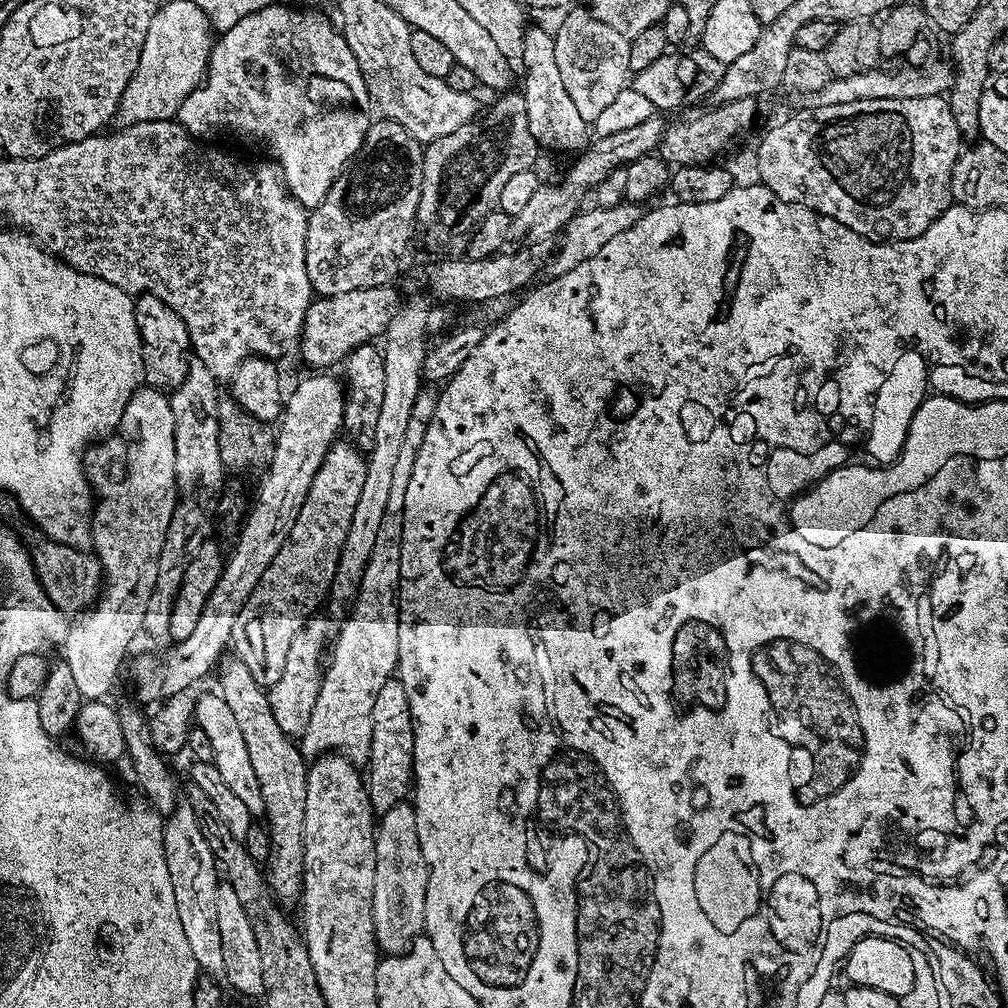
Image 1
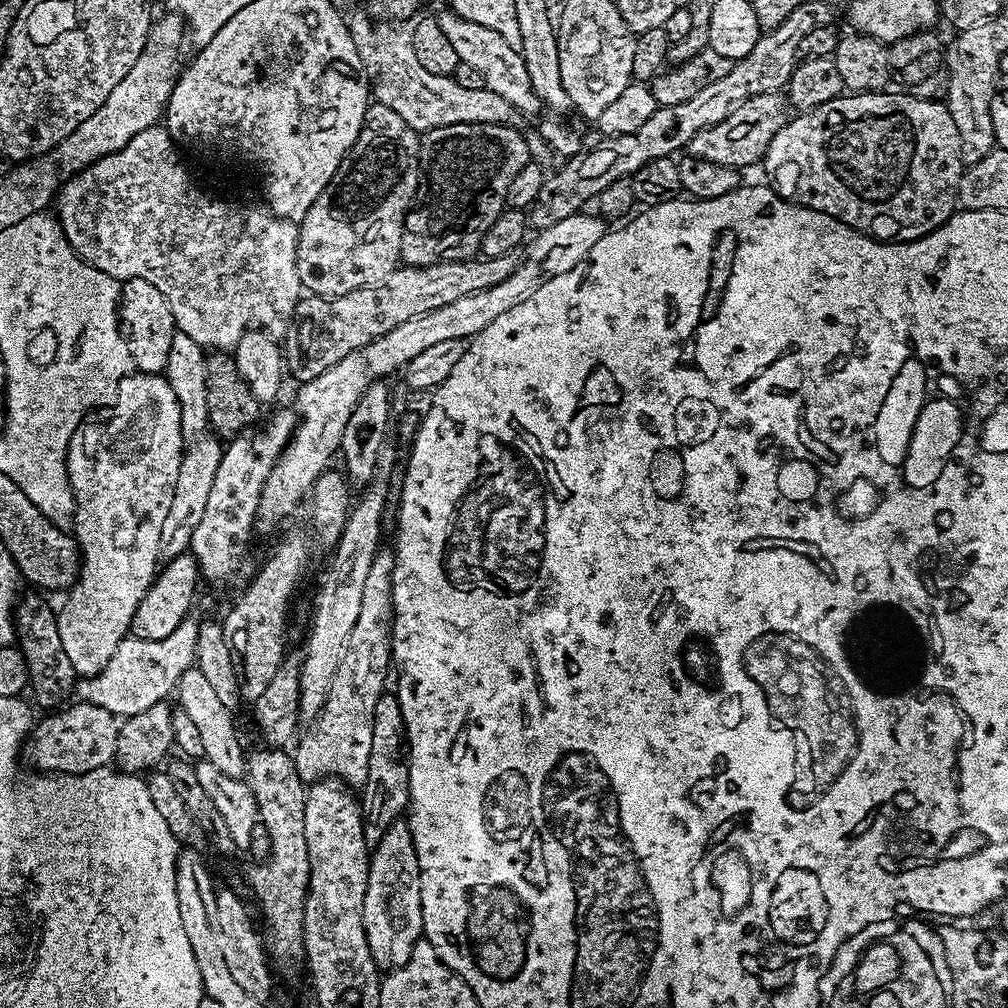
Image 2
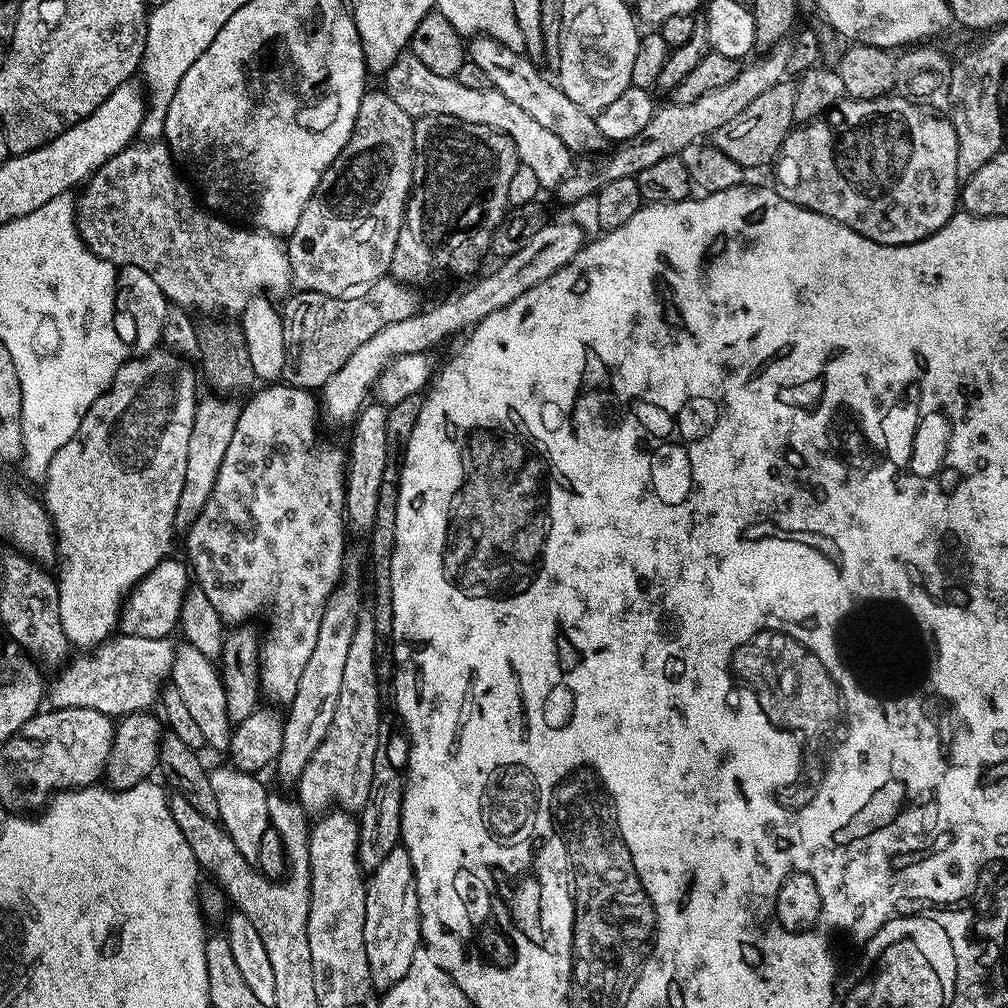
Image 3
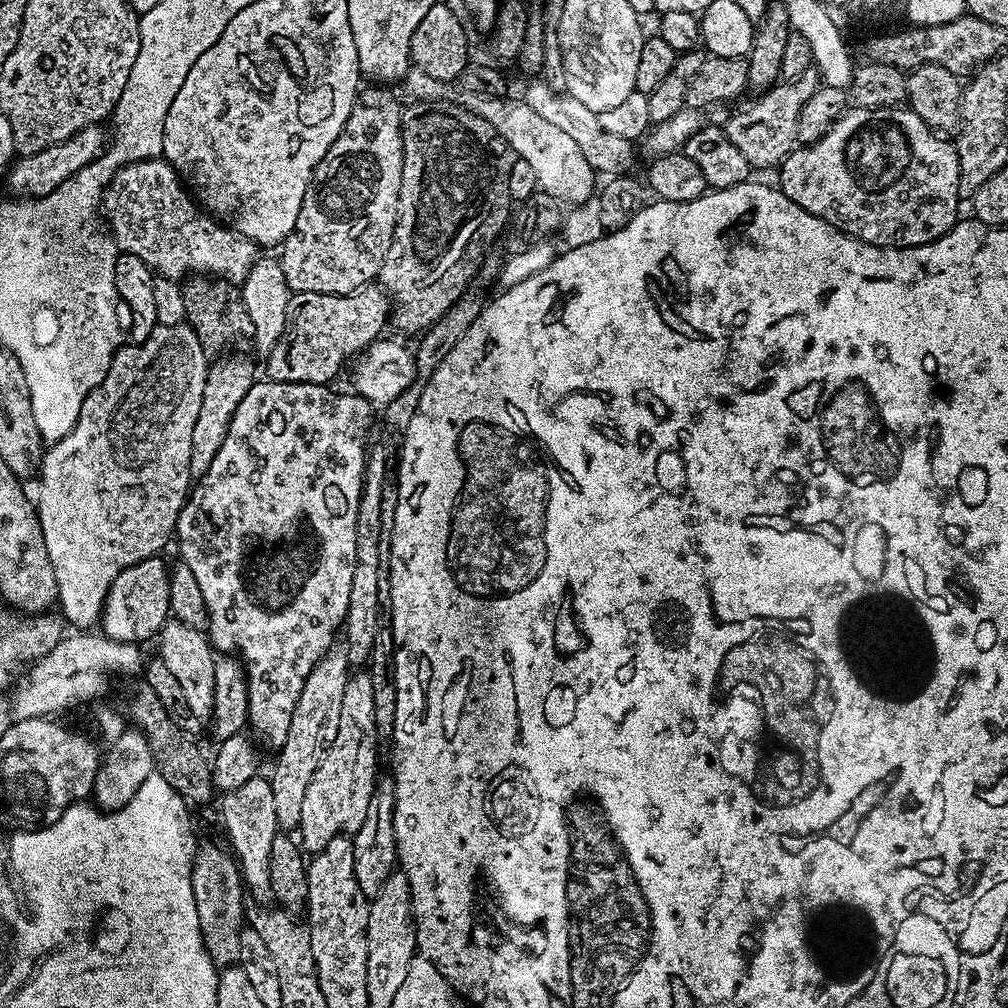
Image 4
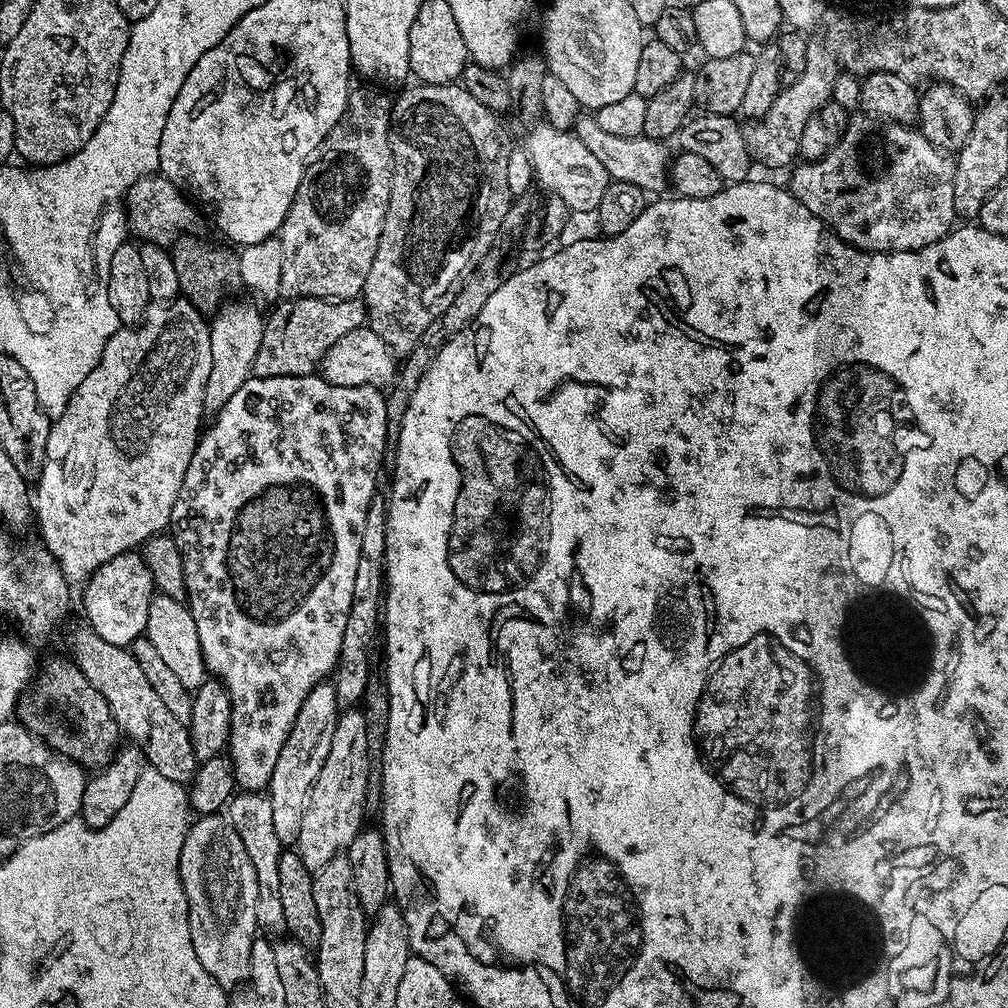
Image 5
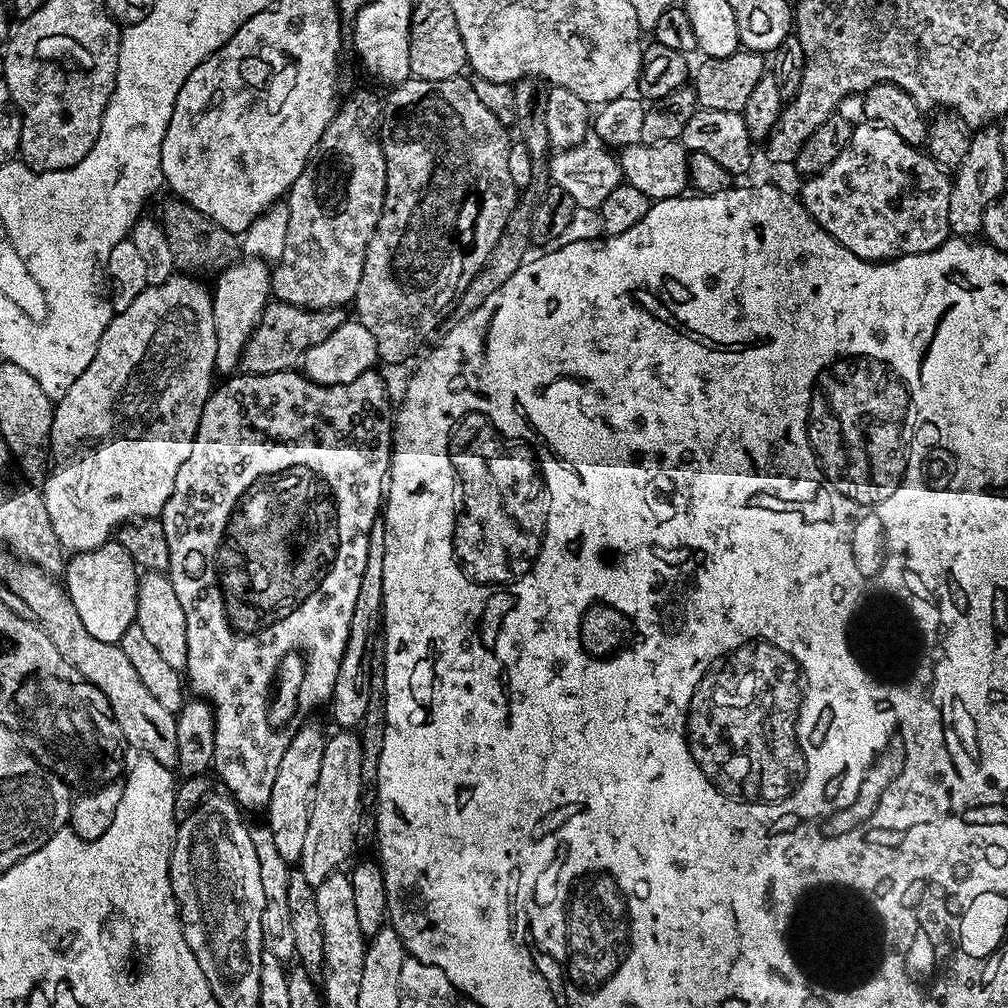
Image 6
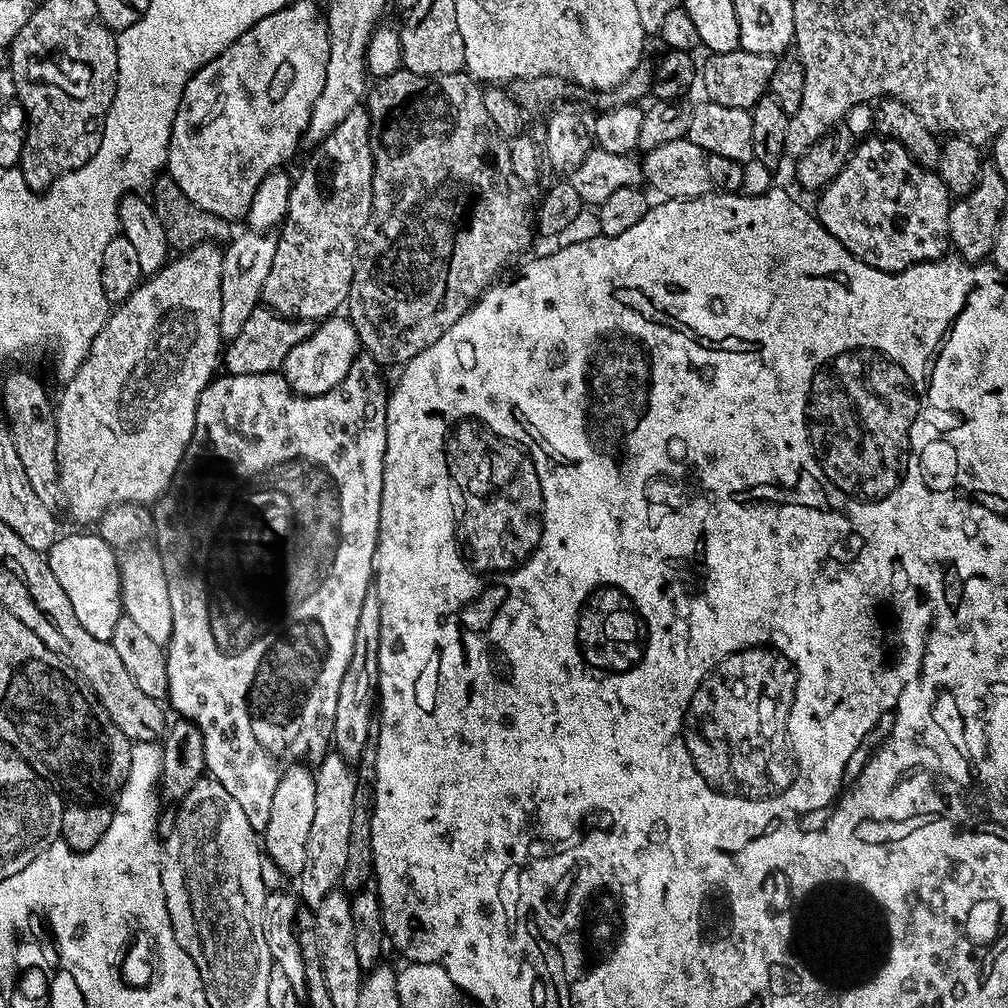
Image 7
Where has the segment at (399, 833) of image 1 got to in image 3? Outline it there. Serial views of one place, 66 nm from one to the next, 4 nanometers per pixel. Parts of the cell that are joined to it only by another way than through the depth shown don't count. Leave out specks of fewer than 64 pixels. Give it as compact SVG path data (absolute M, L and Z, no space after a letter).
M403 846L390 850L390 855L370 874L366 887L366 914L364 915L364 941L366 942L366 962L370 962L370 974L377 990L393 988L410 970L410 962L418 955L420 938L420 899L416 893L416 875L410 862L410 854Z

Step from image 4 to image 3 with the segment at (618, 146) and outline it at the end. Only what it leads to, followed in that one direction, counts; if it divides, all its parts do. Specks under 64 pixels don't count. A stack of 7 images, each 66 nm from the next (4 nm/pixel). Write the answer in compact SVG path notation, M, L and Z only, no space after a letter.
M481 34L467 45L466 56L478 66L482 66L483 71L490 78L491 87L506 94L506 98L510 98L514 106L526 110L526 114L530 114L534 122L546 126L546 130L550 130L552 134L558 134L558 138L562 138L564 145L571 148L573 153L600 154L605 151L606 141L602 130L598 130L595 115L582 110L582 106L570 102L570 98L566 98L563 87L559 83L551 84L536 69L539 68L537 61L528 59L525 53L514 53L498 41Z

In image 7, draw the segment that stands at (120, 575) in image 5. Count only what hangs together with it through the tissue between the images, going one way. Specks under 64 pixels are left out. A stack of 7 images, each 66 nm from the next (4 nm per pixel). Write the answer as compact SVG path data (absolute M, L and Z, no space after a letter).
M76 530L73 536L61 535L46 553L46 559L50 570L54 570L54 578L58 578L58 583L62 585L62 590L66 590L70 603L74 605L74 614L78 614L78 622L82 622L82 627L94 634L94 638L111 640L122 619L122 599L120 596L120 560L117 549L111 548L106 541L98 534L90 533L88 530Z

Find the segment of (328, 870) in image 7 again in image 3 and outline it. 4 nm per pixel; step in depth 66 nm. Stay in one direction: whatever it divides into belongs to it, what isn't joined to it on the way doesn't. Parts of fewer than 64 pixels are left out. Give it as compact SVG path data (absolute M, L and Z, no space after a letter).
M361 619L350 638L350 651L342 674L342 694L338 694L338 710L326 738L306 762L306 770L295 785L300 805L309 813L340 809L358 814L370 798L370 778L374 778L374 762L380 744L379 676L376 673L378 641L371 619Z

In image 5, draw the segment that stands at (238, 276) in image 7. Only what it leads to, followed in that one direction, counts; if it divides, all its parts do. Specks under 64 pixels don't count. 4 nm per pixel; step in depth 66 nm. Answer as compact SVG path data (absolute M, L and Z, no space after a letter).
M232 300L220 305L218 311L210 320L210 378L206 378L206 394L204 395L204 411L215 414L226 406L231 395L238 391L238 386L245 384L253 375L255 355L259 352L265 323L265 313L260 313L248 300Z

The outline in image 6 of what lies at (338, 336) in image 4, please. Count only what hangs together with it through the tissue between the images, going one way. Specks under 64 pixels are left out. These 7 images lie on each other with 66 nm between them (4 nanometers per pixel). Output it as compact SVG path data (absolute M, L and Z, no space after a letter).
M277 300L269 301L263 310L259 326L252 332L243 348L239 369L254 376L292 370L311 346L326 340L346 320L345 314L342 313L343 311L337 308L304 309Z

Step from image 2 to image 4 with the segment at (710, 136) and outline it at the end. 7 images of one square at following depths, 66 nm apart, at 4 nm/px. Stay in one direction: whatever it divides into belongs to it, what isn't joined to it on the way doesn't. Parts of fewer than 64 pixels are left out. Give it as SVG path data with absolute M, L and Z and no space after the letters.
M809 70L796 80L773 84L767 92L757 95L756 101L749 108L744 108L737 116L729 118L728 124L723 125L724 133L730 142L734 142L739 153L745 156L748 165L753 168L774 168L783 164L793 148L797 147L798 118L802 114L806 98L810 98L817 86L817 73Z

